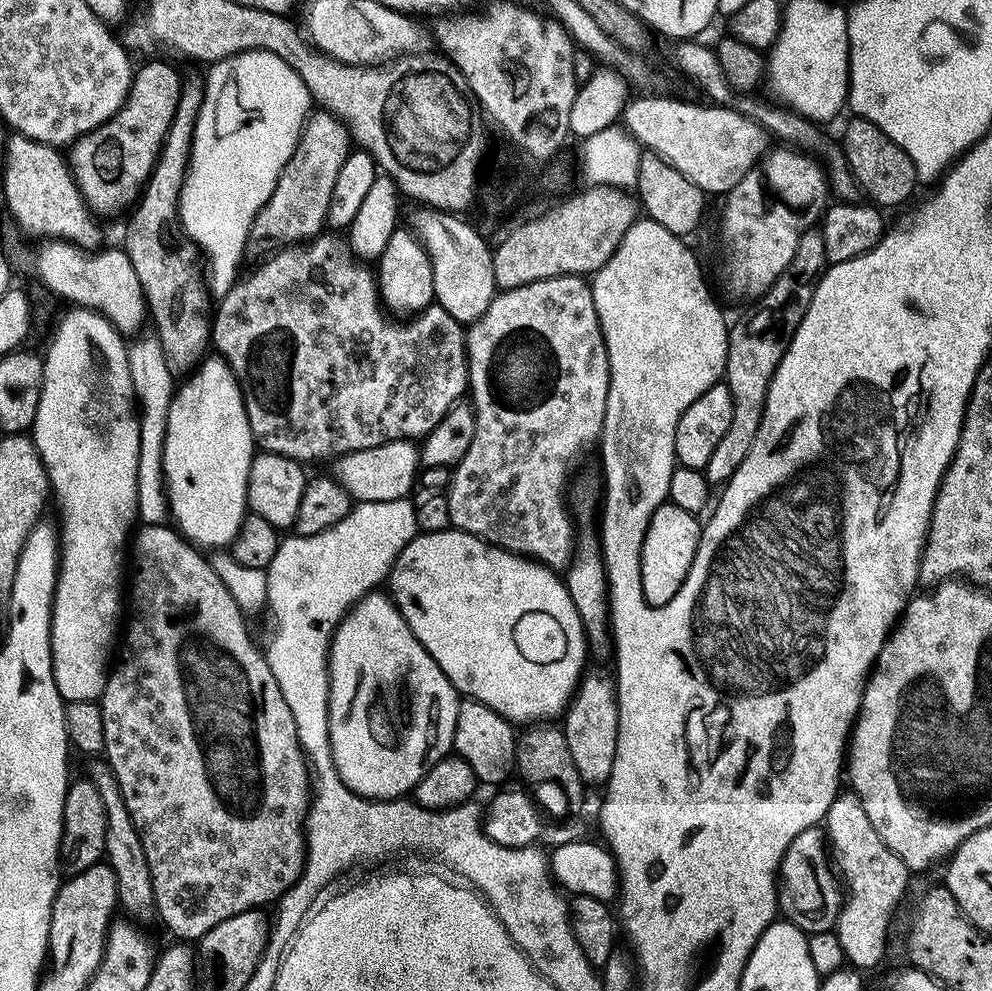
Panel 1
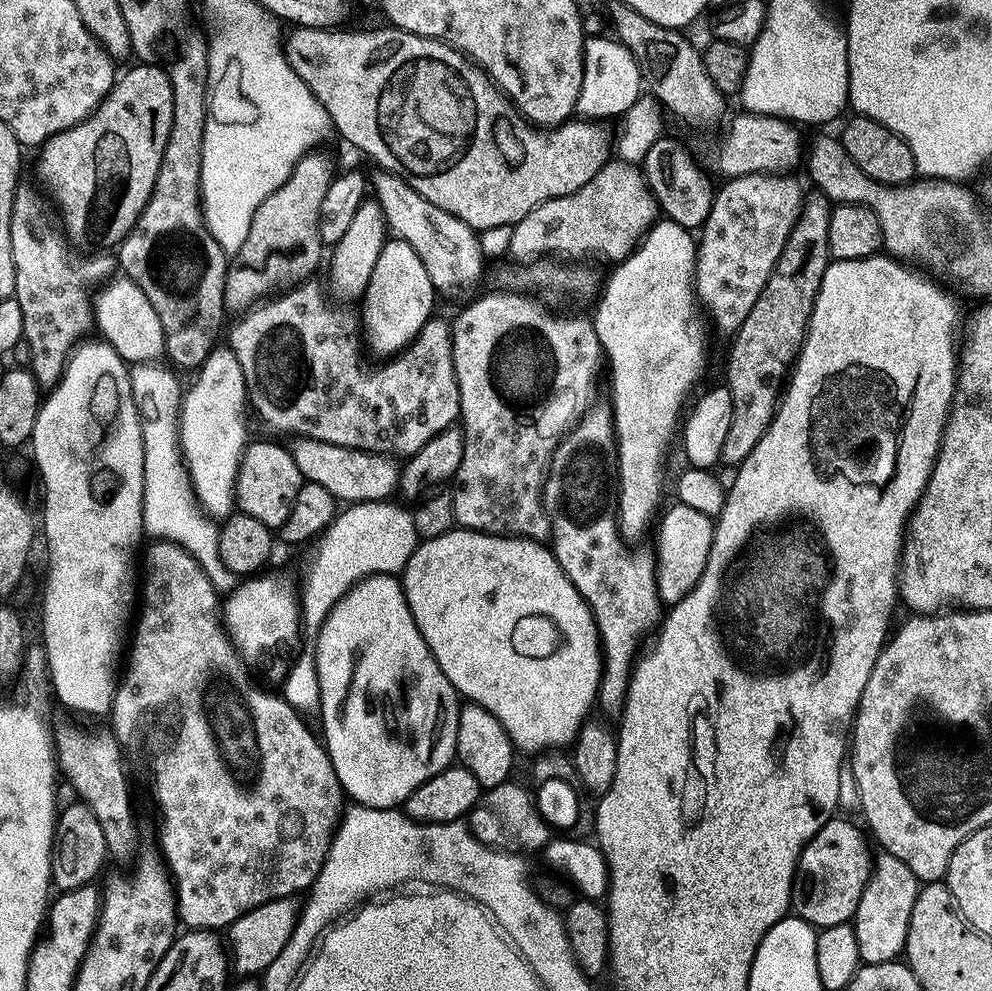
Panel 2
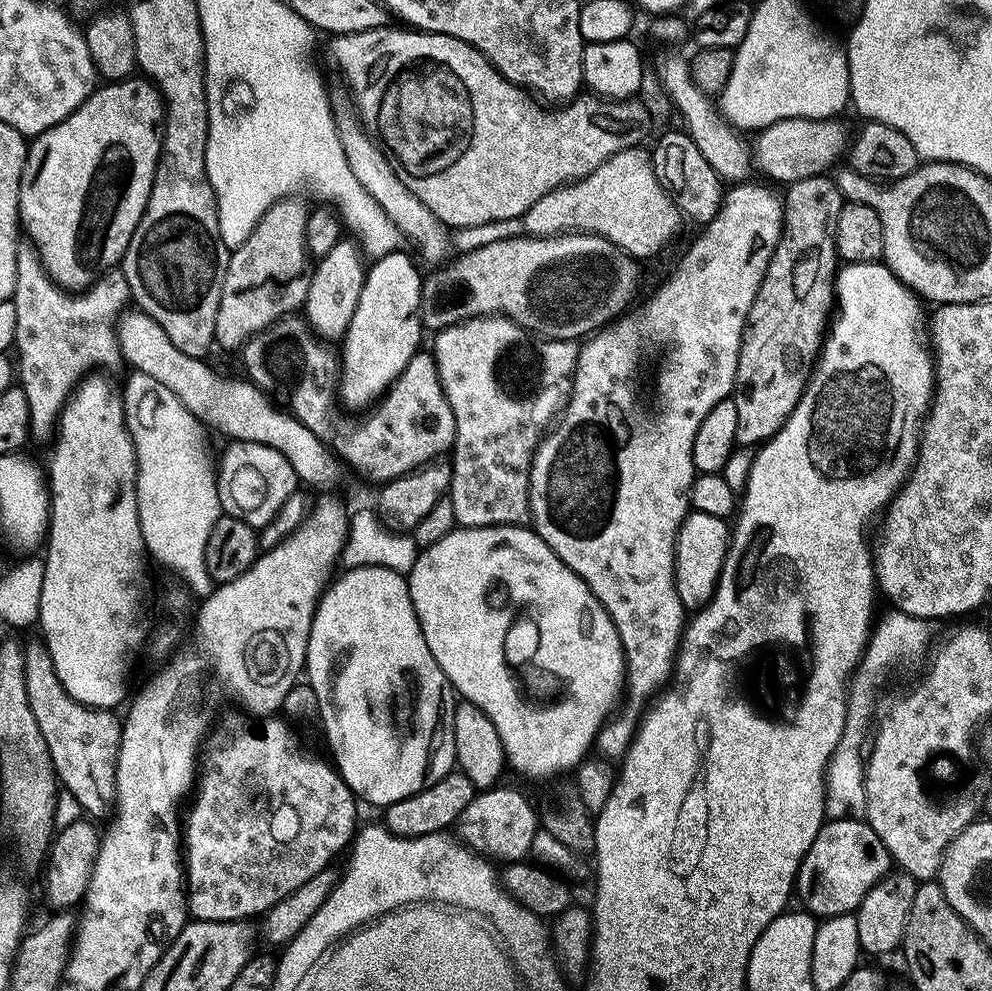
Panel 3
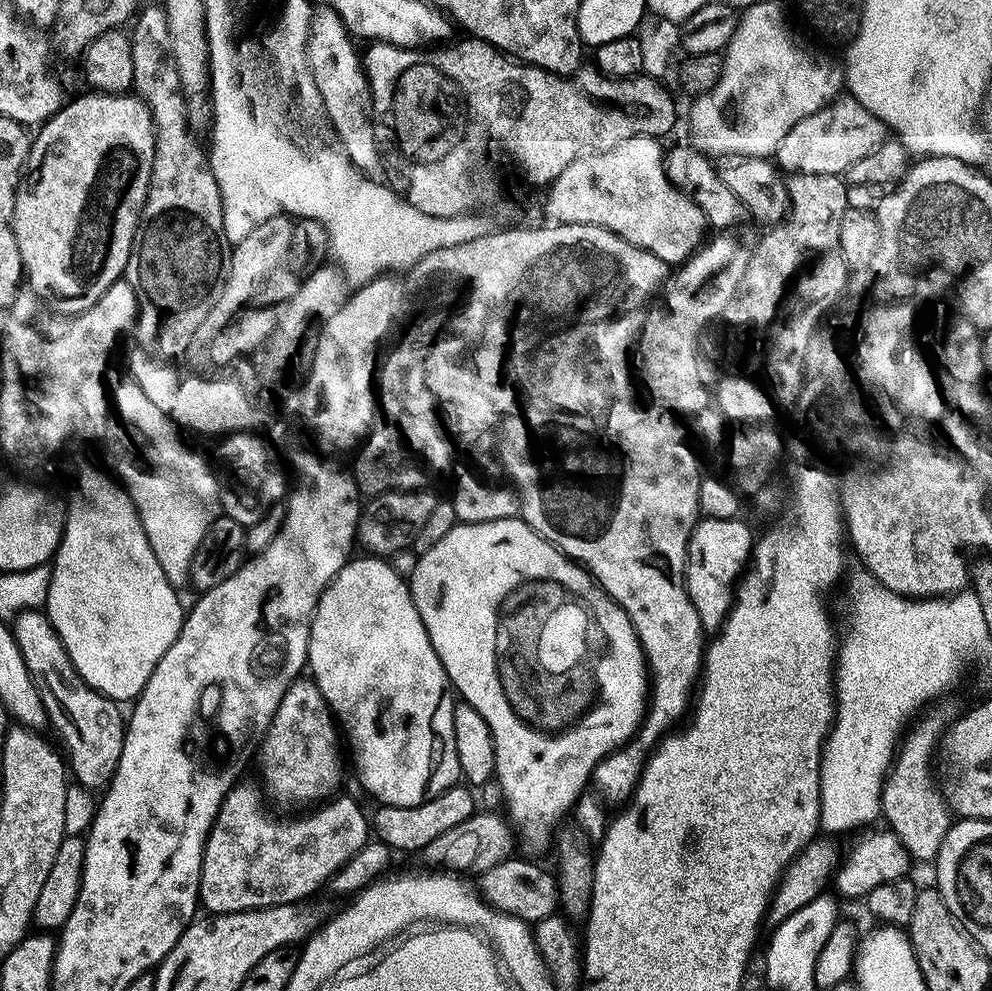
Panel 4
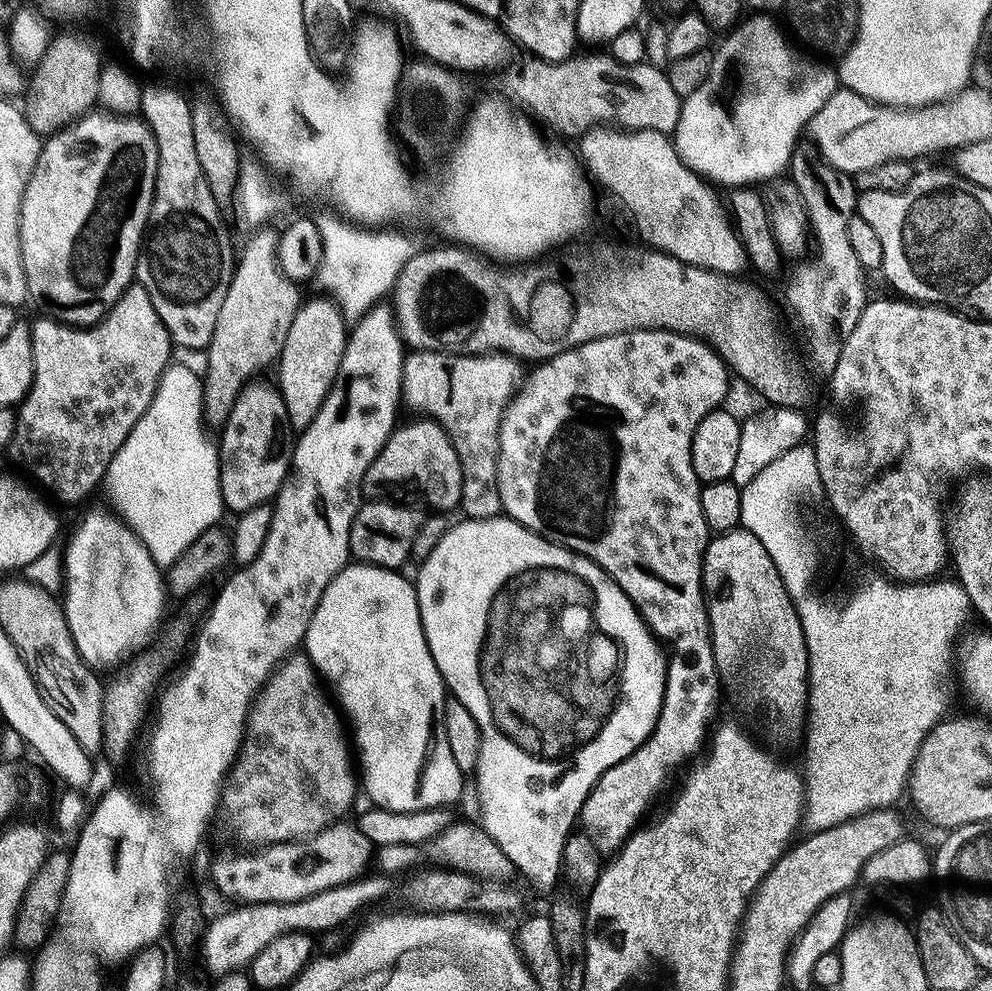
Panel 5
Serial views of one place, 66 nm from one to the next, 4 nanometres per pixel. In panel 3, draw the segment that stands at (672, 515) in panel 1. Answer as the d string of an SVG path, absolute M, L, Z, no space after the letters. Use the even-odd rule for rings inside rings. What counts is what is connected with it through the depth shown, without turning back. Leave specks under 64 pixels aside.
M689 511L676 535L676 593L685 609L699 610L707 604L716 589L720 567L728 552L730 524L727 519L700 511Z

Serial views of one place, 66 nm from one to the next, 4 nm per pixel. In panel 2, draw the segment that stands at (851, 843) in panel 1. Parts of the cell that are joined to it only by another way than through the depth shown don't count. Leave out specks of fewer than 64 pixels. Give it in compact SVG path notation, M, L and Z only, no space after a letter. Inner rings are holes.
M882 852L873 861L872 876L863 888L852 919L859 956L863 963L877 964L897 959L904 950L910 913L920 889L920 881L904 862Z

